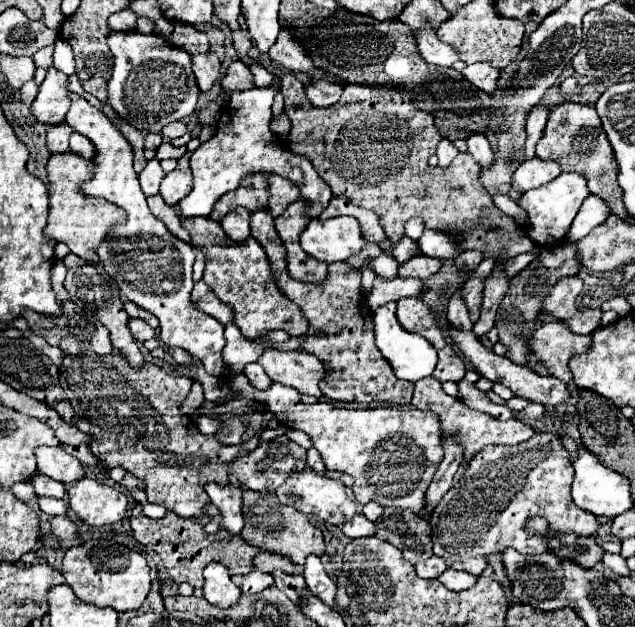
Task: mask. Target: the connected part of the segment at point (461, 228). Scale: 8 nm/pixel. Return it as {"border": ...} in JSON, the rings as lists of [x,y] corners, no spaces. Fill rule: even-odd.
{"border":[[[246,59],[246,63],[258,63],[278,75],[284,109],[292,121],[288,135],[290,151],[310,159],[318,175],[330,185],[334,197],[342,195],[382,217],[390,241],[398,241],[404,235],[404,223],[410,217],[420,217],[428,229],[462,235],[462,247],[478,249],[484,257],[512,259],[520,253],[534,253],[536,247],[528,235],[518,231],[514,221],[504,217],[492,203],[490,193],[478,179],[480,165],[470,153],[456,157],[448,169],[428,165],[428,157],[436,153],[440,143],[440,133],[434,127],[434,117],[416,109],[416,101],[408,93],[392,87],[344,85],[340,101],[320,109],[310,105],[304,85],[294,73],[260,59]]]}

